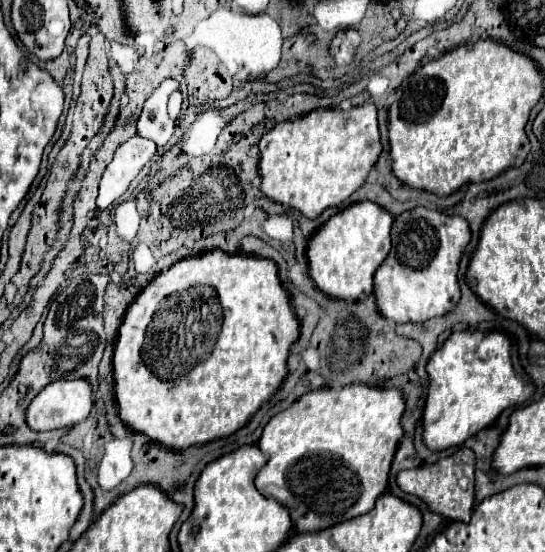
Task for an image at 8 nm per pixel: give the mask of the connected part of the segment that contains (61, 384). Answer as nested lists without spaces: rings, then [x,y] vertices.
[[[75,379],[75,381],[53,381],[45,389],[41,389],[35,399],[29,403],[25,421],[33,431],[53,431],[53,429],[67,429],[73,427],[81,421],[87,419],[89,411],[93,407],[93,397],[91,397],[91,387],[85,379]]]

